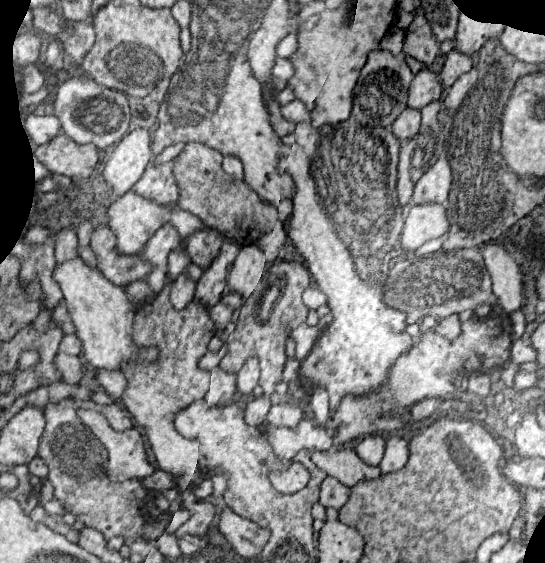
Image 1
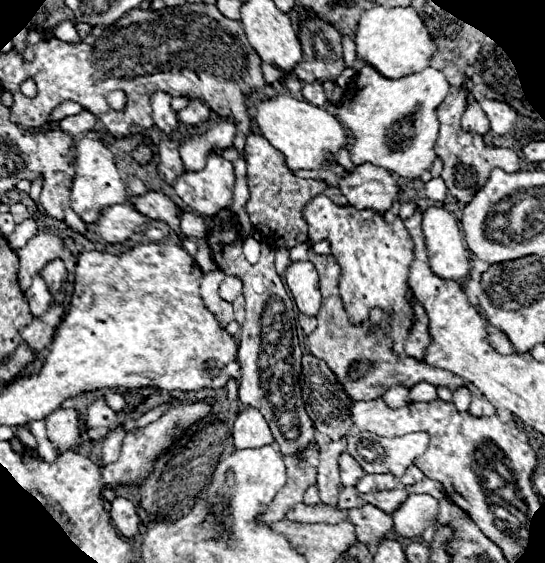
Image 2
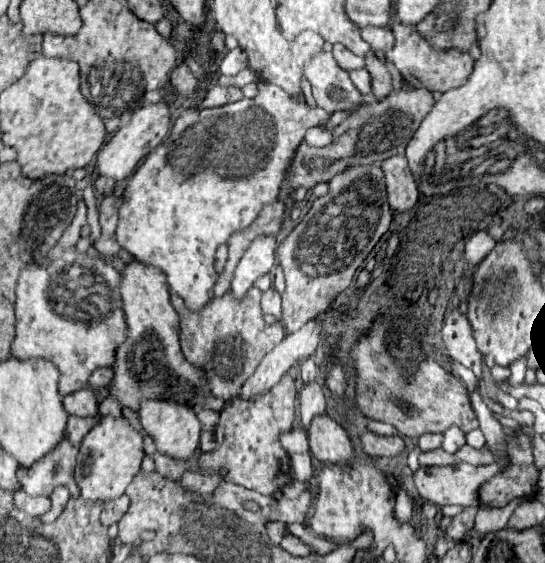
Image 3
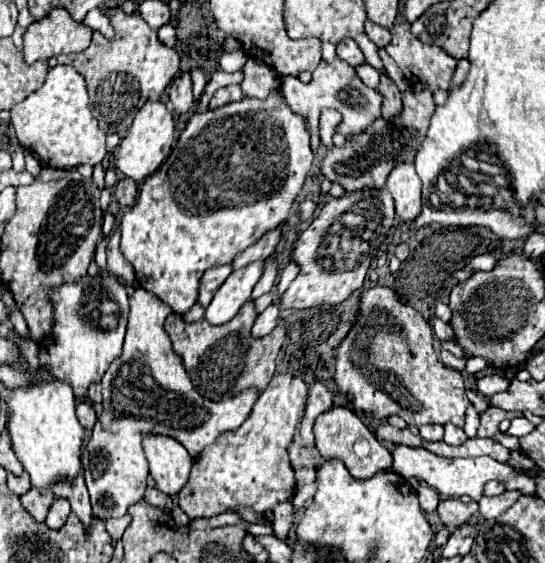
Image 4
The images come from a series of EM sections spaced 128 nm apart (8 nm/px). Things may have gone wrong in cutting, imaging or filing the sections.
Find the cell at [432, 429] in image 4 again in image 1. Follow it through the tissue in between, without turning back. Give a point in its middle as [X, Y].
[371, 450]

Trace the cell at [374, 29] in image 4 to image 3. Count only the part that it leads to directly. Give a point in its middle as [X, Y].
[382, 38]

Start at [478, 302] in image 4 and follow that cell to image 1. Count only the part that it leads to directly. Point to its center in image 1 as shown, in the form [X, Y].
[479, 384]

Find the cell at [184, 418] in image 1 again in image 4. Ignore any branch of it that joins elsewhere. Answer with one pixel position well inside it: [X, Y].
[248, 468]

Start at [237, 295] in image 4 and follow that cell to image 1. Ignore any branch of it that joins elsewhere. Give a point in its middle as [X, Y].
[251, 272]

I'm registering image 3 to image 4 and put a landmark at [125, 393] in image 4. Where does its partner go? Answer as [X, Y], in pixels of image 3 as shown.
[134, 378]

